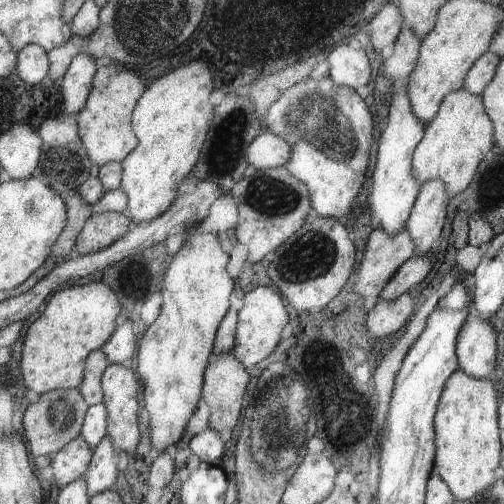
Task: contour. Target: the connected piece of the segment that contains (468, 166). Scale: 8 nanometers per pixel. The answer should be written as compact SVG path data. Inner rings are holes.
M455 90L449 94L439 106L435 120L425 126L423 140L413 154L413 174L419 184L425 186L429 182L443 182L449 198L467 190L477 164L481 164L481 158L493 146L495 138L491 138L491 126L493 122L485 112L481 96L473 96L467 90Z

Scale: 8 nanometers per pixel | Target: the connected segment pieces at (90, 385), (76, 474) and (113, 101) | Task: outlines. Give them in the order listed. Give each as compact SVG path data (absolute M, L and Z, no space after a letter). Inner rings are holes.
M95 350L87 358L87 368L85 368L85 380L81 384L81 394L89 400L91 406L103 404L105 402L105 390L103 390L103 374L111 366L107 354L103 350Z
M77 438L69 446L65 446L61 452L53 456L53 478L59 488L67 488L73 482L79 482L85 478L85 474L91 470L95 450L85 438Z
M121 64L99 68L91 98L85 110L77 116L79 134L85 142L91 160L99 166L99 178L107 188L107 192L123 188L123 172L125 172L123 162L141 146L141 140L133 128L133 114L143 94L145 94L145 84L141 82L141 78L137 78L131 70L123 68Z

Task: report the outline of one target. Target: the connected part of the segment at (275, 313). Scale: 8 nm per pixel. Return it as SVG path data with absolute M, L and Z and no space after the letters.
M255 288L251 292L245 292L243 296L243 302L245 306L237 312L237 330L235 330L235 346L231 350L231 354L235 358L239 358L239 362L245 366L245 368L251 368L253 364L261 362L265 356L269 356L277 342L281 340L281 330L287 322L287 310L285 310L285 304L281 300L281 296L271 290L271 288Z

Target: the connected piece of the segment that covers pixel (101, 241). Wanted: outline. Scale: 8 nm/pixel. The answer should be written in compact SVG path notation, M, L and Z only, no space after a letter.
M107 212L107 214L95 214L85 224L79 242L77 242L77 254L87 256L101 252L115 242L119 242L125 234L129 234L133 228L133 220L127 218L121 212Z

